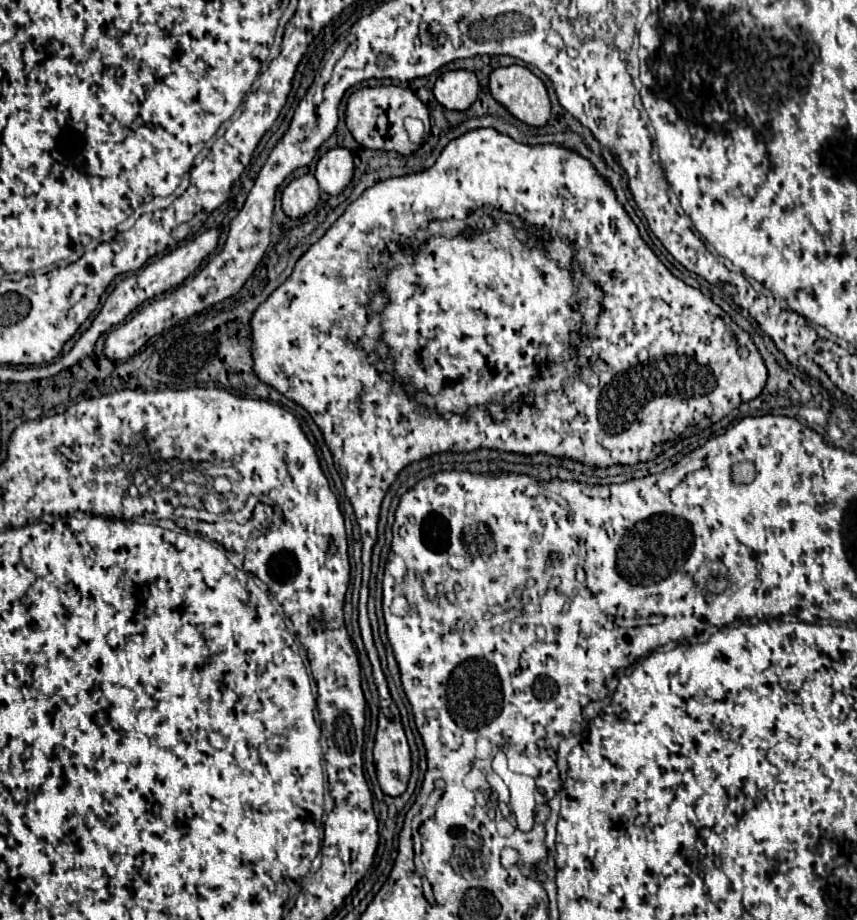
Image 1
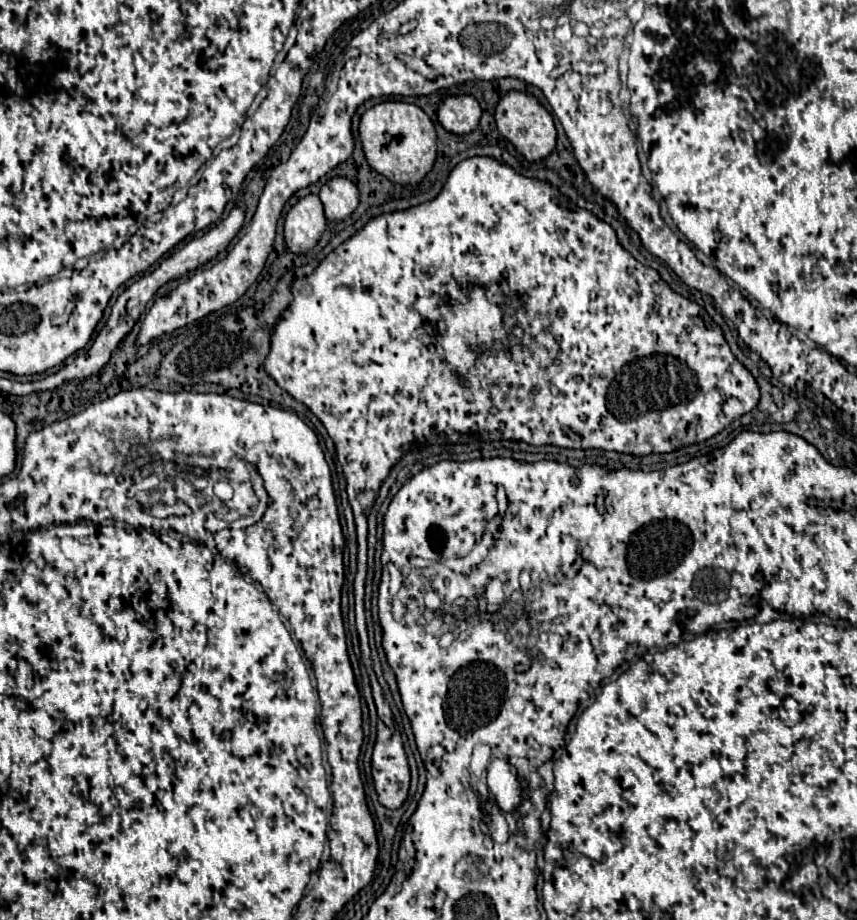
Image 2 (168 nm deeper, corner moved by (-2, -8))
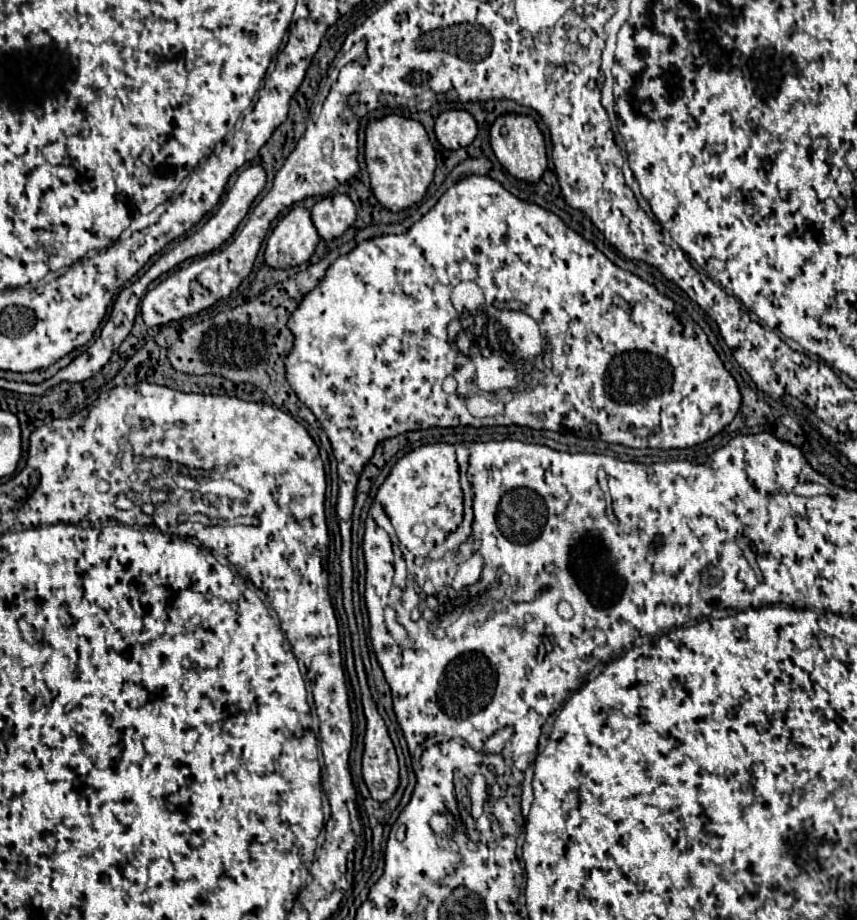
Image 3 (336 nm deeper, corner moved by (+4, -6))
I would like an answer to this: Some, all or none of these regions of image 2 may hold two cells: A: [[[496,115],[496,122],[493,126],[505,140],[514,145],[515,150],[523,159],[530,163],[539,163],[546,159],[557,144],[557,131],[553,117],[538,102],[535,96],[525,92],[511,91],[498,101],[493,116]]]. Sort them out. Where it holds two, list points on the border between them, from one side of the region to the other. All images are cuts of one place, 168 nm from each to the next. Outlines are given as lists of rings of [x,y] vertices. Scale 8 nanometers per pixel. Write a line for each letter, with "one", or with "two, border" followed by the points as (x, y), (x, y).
A: one

